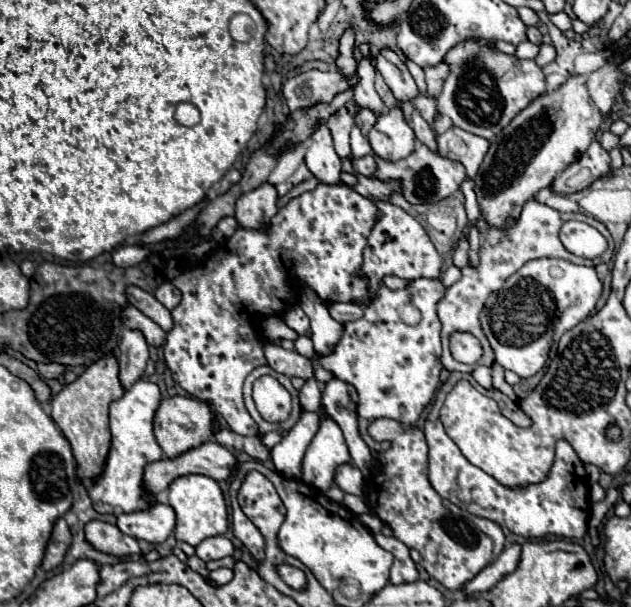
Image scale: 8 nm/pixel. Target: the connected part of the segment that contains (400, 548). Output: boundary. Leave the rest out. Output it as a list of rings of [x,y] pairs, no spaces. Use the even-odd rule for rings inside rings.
[[[377,533],[375,539],[377,539],[377,543],[379,543],[383,549],[391,551],[393,557],[395,557],[393,567],[391,567],[391,579],[389,579],[393,585],[413,583],[413,581],[419,579],[419,573],[417,573],[417,569],[415,569],[415,563],[413,563],[413,559],[409,557],[409,549],[407,549],[399,539],[395,539],[395,537],[385,537],[383,533]]]

